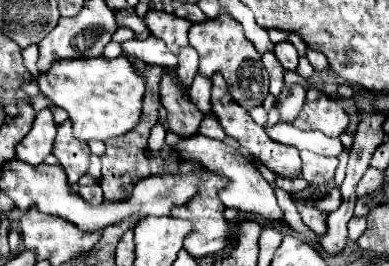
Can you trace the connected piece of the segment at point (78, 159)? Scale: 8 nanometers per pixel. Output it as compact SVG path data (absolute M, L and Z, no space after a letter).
M69 120L57 126L53 154L67 172L69 184L73 184L87 172L91 150L87 142L81 142L73 136L72 122Z

